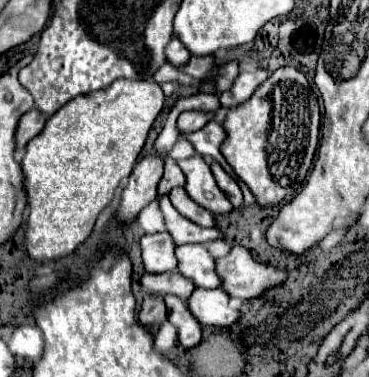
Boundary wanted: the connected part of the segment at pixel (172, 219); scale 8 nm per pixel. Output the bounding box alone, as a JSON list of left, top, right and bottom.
[157,196,221,246]

